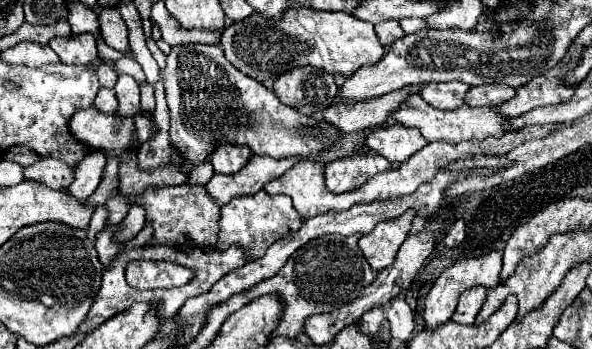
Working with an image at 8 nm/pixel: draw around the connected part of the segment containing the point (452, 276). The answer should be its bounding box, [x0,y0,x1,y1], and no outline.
[423,252,501,332]

